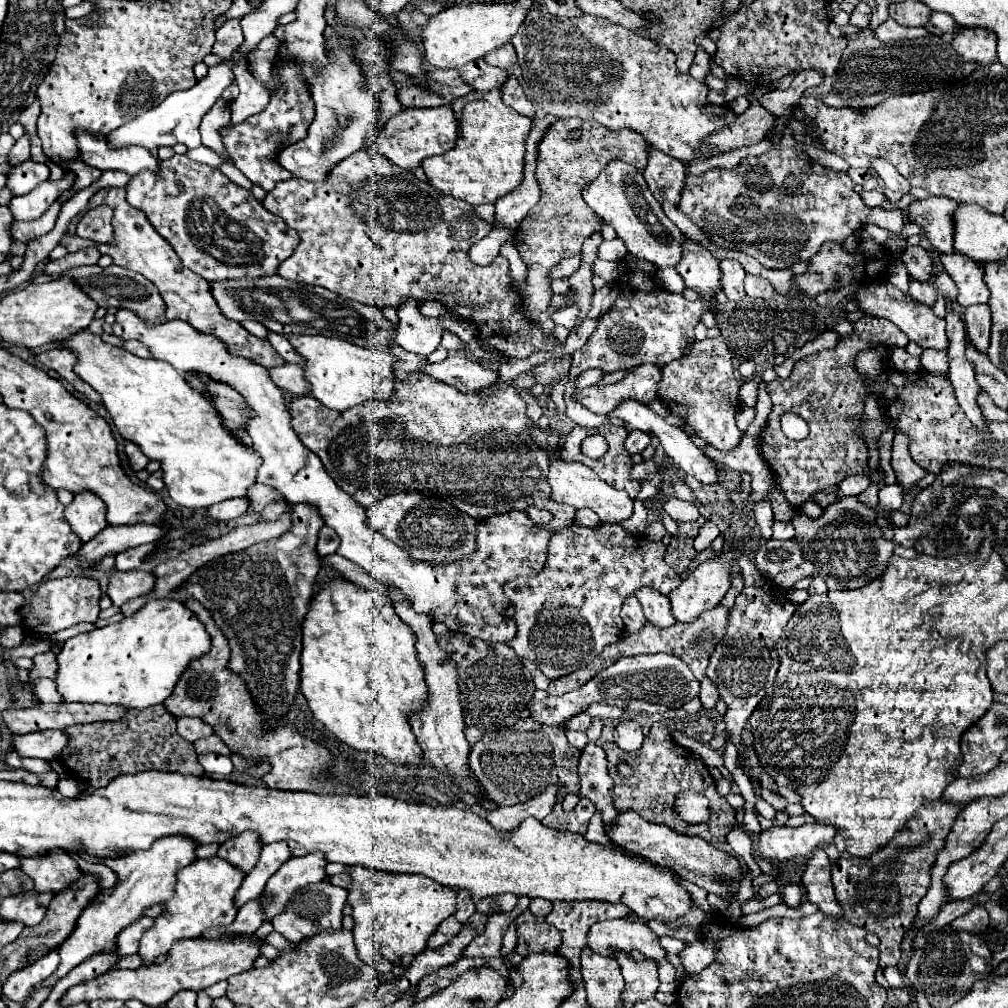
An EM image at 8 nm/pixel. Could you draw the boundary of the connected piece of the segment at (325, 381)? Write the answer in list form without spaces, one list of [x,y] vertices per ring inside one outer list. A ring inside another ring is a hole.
[[[284,336],[290,340],[292,348],[304,358],[304,380],[310,384],[310,394],[318,398],[324,406],[342,412],[368,400],[386,400],[392,396],[392,364],[396,362],[392,354],[346,344],[346,340],[330,336]]]

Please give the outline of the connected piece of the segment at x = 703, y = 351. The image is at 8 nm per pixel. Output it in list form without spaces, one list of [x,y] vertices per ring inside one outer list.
[[[722,336],[714,340],[694,342],[692,354],[678,358],[662,368],[662,380],[658,382],[658,398],[668,406],[672,414],[682,418],[698,438],[704,438],[710,446],[730,450],[740,442],[742,432],[734,424],[738,400],[738,380],[732,370],[732,354],[726,348]]]

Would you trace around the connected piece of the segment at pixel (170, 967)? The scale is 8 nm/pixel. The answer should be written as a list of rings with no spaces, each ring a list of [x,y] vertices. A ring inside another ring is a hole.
[[[246,934],[244,938],[228,936],[228,938],[208,940],[208,938],[198,936],[194,940],[178,940],[172,944],[164,962],[160,962],[160,964],[154,962],[154,964],[142,966],[138,970],[112,968],[106,974],[102,974],[90,982],[82,982],[82,984],[70,988],[68,994],[64,996],[62,1004],[90,1002],[96,998],[118,998],[118,1000],[136,998],[144,1006],[164,1006],[174,994],[178,994],[182,990],[200,992],[220,980],[228,980],[234,974],[252,970],[254,960],[258,956],[262,956],[262,952],[260,952],[260,942],[256,940],[254,934]]]

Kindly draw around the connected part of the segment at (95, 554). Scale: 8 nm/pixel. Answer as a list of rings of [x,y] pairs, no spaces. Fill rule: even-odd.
[[[138,524],[138,526],[122,526],[104,528],[94,540],[86,542],[78,550],[80,560],[102,560],[108,554],[120,554],[128,548],[158,542],[162,536],[168,534],[168,528],[156,526],[156,524]]]

